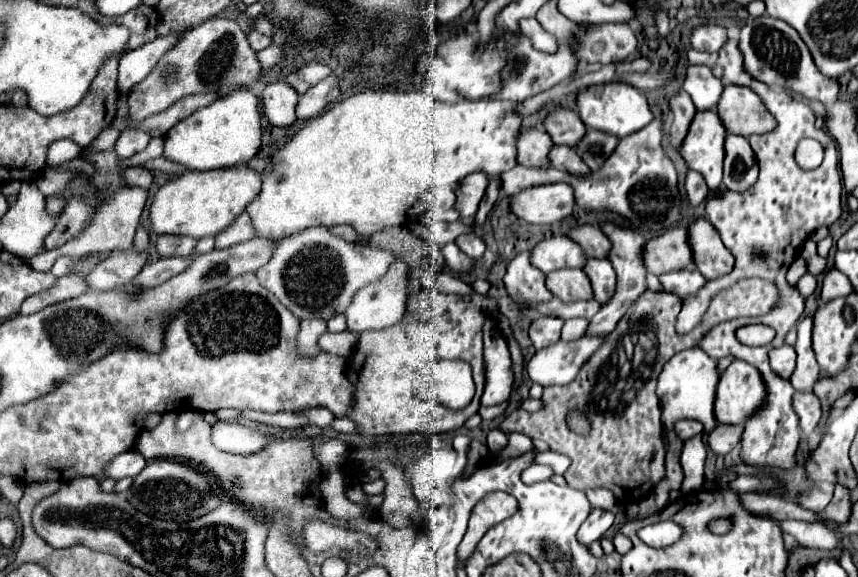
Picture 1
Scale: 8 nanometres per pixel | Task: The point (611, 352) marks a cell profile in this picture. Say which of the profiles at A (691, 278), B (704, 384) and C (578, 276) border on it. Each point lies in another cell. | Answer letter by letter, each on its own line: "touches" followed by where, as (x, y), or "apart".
A: touches (672, 292)
B: touches (657, 383)
C: apart

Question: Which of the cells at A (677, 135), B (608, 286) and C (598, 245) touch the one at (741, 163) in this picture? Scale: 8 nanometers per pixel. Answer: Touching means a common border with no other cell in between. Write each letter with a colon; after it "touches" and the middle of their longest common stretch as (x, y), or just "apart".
A: apart
B: apart
C: apart

